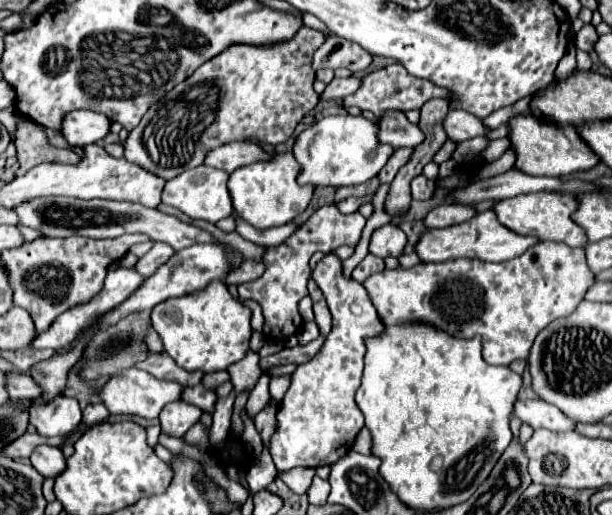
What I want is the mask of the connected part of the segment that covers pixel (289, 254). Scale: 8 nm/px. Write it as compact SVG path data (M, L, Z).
M325 205L321 209L317 209L307 223L303 223L287 241L283 241L281 245L269 247L265 251L265 273L249 283L239 285L239 297L241 299L253 299L263 307L263 335L267 339L283 339L293 335L299 325L303 323L301 315L299 315L299 301L307 295L307 281L309 281L309 259L315 251L323 251L329 253L331 249L339 247L339 245L351 245L355 247L359 237L361 237L361 229L365 225L365 217L361 213L351 213L351 215L343 215L339 213L339 209L335 205Z

